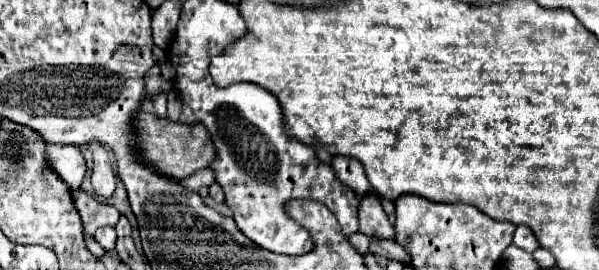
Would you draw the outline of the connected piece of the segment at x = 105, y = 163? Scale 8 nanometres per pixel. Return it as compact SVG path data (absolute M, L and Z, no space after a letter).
M91 141L87 147L93 153L93 175L91 175L93 189L97 195L107 199L115 191L115 175L107 157L107 149L99 141Z

